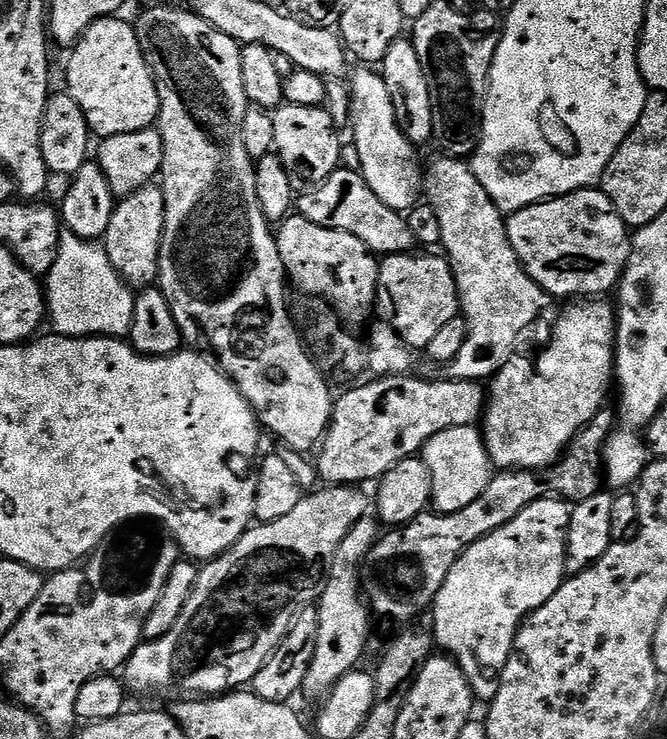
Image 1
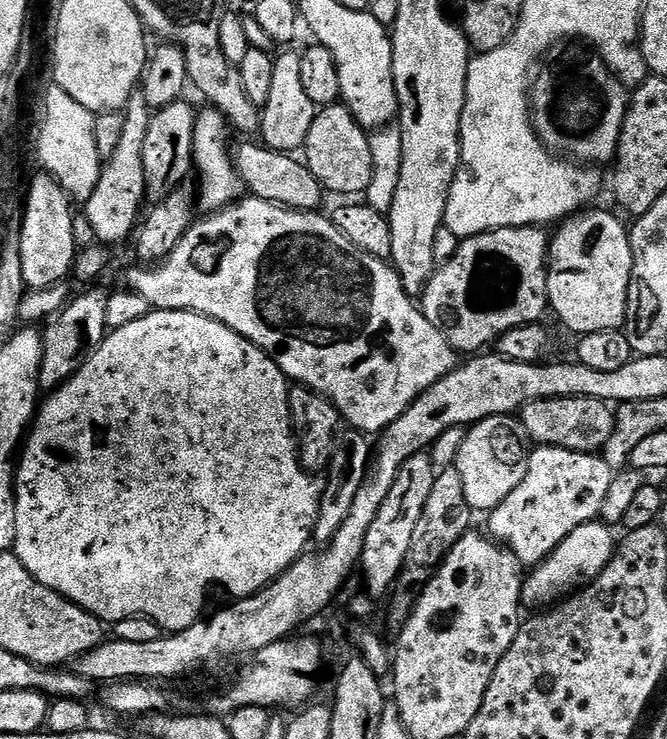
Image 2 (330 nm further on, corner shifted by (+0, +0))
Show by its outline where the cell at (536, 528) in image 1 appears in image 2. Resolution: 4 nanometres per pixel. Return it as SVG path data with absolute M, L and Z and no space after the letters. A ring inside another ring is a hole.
M536 446L528 458L526 478L498 507L487 513L486 532L496 543L509 548L522 562L545 560L556 547L578 526L593 523L596 516L609 503L606 490L614 469L604 461L603 455L575 452L565 448Z

